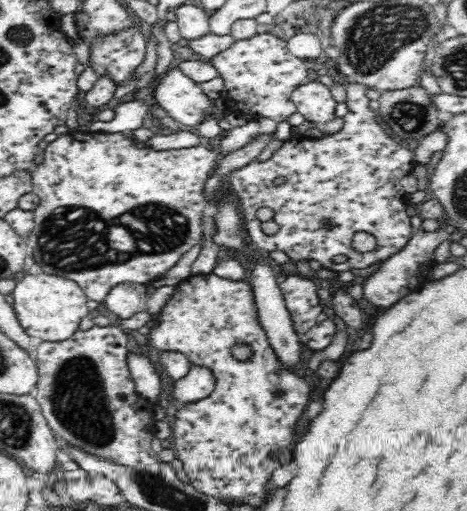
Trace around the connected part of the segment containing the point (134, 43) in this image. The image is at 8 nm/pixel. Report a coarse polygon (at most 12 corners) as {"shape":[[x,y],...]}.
{"shape":[[143,26],[95,39],[91,67],[119,86],[146,57]]}

